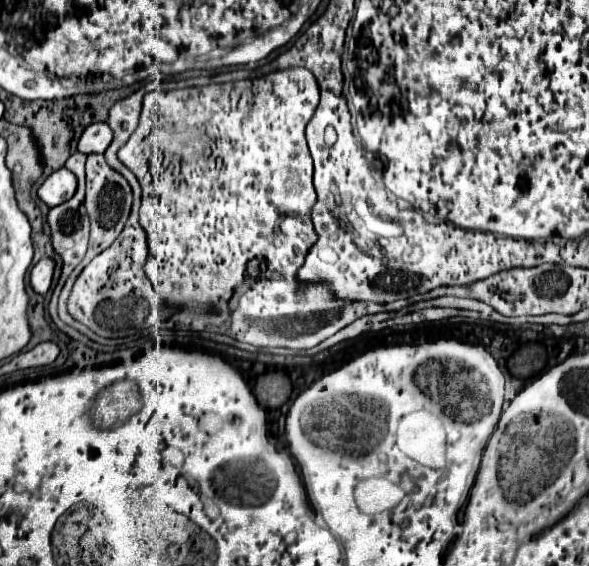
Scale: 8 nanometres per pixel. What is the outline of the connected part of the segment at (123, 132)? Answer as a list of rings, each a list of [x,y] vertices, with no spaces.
[[[153,81],[147,82],[135,91],[132,96],[116,102],[110,108],[108,124],[114,130],[114,140],[112,140],[112,144],[106,150],[106,160],[110,164],[114,164],[118,160],[118,156],[116,156],[118,150],[128,142],[128,138],[138,128],[138,116],[140,116],[140,110],[142,110],[143,97],[151,91],[153,91]]]

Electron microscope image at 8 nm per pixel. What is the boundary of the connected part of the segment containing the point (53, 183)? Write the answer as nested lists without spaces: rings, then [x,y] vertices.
[[[62,168],[44,180],[44,184],[38,188],[38,196],[52,208],[70,200],[76,194],[76,188],[78,178],[74,178],[68,168]]]

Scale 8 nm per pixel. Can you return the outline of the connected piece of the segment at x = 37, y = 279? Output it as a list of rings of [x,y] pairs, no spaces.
[[[44,256],[34,268],[32,268],[32,276],[30,276],[30,284],[36,292],[40,294],[46,294],[50,290],[50,284],[52,284],[52,276],[54,276],[54,268],[56,268],[56,262],[48,256]]]

